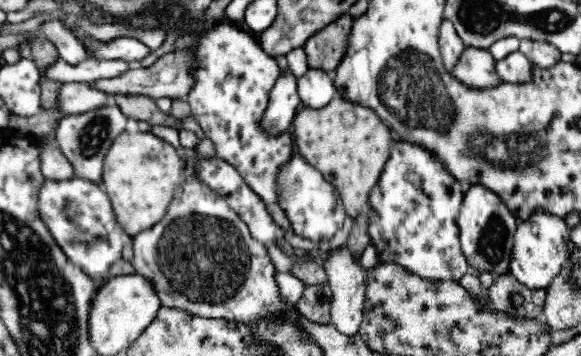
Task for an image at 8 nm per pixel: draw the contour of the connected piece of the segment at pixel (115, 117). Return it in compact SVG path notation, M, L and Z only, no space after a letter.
M111 102L100 109L64 117L56 127L54 139L73 165L75 177L82 177L86 181L94 181L102 185L102 169L104 169L106 153L116 137L131 127L131 122L120 111L120 108Z

